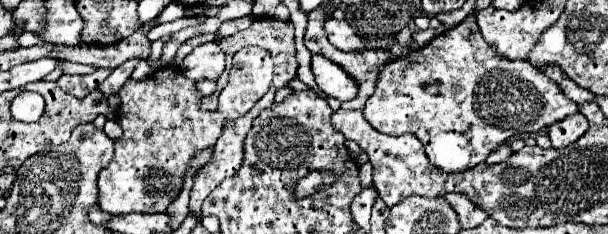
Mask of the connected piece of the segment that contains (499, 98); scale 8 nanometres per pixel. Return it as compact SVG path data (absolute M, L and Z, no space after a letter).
M468 16L462 24L446 30L444 34L440 34L438 38L434 38L434 40L432 40L430 44L426 44L424 48L412 50L412 52L408 52L408 56L398 58L398 60L386 64L386 66L382 68L380 78L378 78L374 96L372 96L372 98L366 102L366 106L364 106L364 118L370 122L370 126L372 126L374 130L378 130L378 132L382 132L382 134L390 134L390 136L416 134L416 138L422 142L422 146L424 146L430 162L432 162L434 166L438 166L440 170L444 170L444 172L466 172L466 170L482 164L482 162L488 158L488 154L490 154L492 150L496 150L496 146L500 146L506 138L516 136L516 134L536 134L536 132L542 132L542 130L546 130L550 124L554 124L554 122L558 122L558 120L562 120L562 118L566 118L566 116L570 116L570 114L574 114L574 112L578 112L578 106L576 106L574 102L570 102L570 98L564 96L564 92L560 90L560 86L558 86L556 82L550 82L550 78L546 78L546 74L542 74L540 70L536 70L528 60L502 58L502 54L498 54L490 44L486 44L486 40L482 38L482 34L480 34L480 30L478 30L475 16Z

